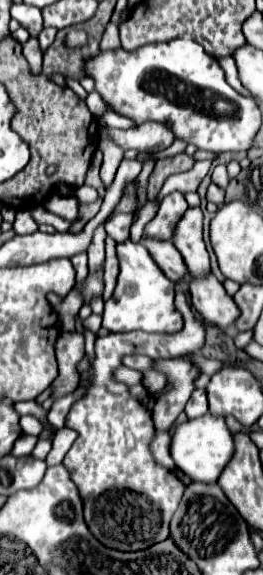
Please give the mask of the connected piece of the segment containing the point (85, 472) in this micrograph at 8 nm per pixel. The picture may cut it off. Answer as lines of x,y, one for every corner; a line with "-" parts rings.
177,290
175,292
175,308
183,314
185,326
175,334
161,334
161,332
127,332
127,334
107,334
105,338
95,340
95,360
93,360
93,380
91,370
85,370
81,374
81,388
85,394
75,402
75,414
73,424
67,428
73,428
79,432
79,438
73,442
71,450
67,452
63,464
71,470
73,482
79,486
83,504
85,504
85,522
91,530
91,534
105,546
125,552
145,550
165,538
169,538
169,524
171,516
175,514
175,508
179,508
179,500
183,500
185,484
167,468
159,466
149,450
151,440
155,436
153,426
153,414
151,410
133,394
129,392
129,386
115,380
115,370
123,366
123,356
129,354
145,354
155,360
165,360
171,356
185,356
187,352
199,352
205,340
205,330
201,322
195,320
191,306
187,302
187,296

